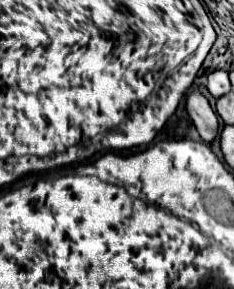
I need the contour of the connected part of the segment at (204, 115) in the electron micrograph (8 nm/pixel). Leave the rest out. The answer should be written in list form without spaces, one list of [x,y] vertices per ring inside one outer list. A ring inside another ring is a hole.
[[[192,91],[186,97],[186,111],[188,117],[192,119],[196,131],[200,133],[200,137],[210,143],[216,139],[218,135],[218,115],[212,111],[208,99],[196,91]]]

